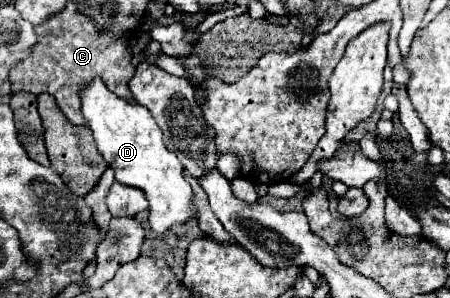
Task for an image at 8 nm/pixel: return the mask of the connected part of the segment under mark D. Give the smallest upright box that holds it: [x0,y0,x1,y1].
[80,77,196,233]

